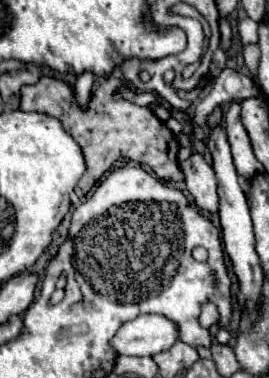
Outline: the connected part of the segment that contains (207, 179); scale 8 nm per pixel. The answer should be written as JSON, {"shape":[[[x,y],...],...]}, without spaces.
{"shape":[[[194,153],[190,159],[180,163],[180,167],[186,177],[186,189],[194,197],[196,205],[208,213],[218,213],[218,181],[204,157]]]}

